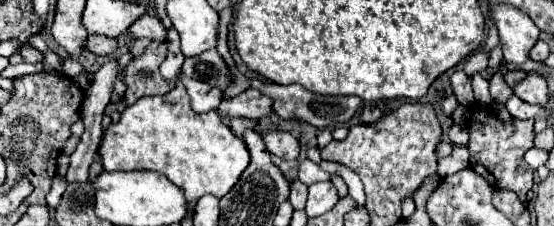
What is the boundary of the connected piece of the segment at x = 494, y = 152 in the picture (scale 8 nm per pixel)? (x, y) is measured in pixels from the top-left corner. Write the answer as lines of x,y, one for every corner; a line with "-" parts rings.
474,102
466,108
466,128
470,132
468,150
470,150
470,168
486,178
490,186
512,190
518,194
522,204
528,208
526,192
534,186
534,170
526,164
524,152
534,146
534,120
518,120
512,118
510,122
504,122
494,112
486,110
480,102

